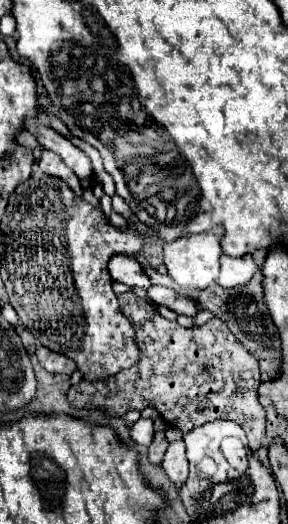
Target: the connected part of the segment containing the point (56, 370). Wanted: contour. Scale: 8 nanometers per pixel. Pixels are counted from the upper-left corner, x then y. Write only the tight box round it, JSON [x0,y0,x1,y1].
[36,346,76,376]

